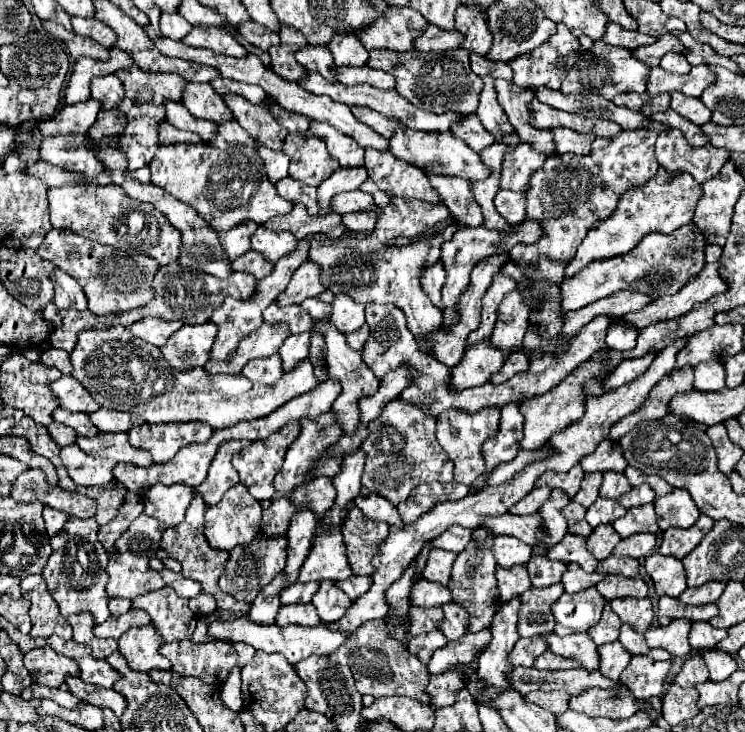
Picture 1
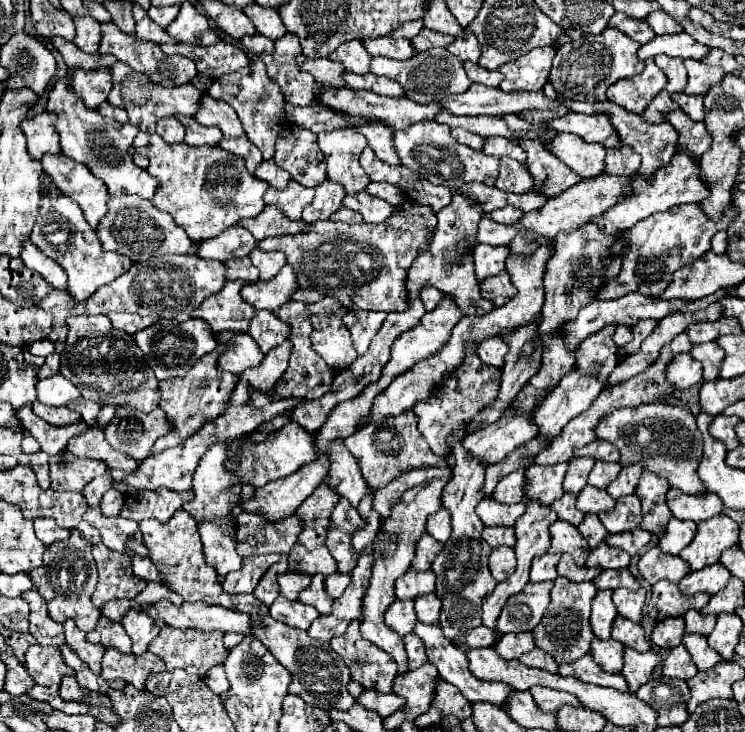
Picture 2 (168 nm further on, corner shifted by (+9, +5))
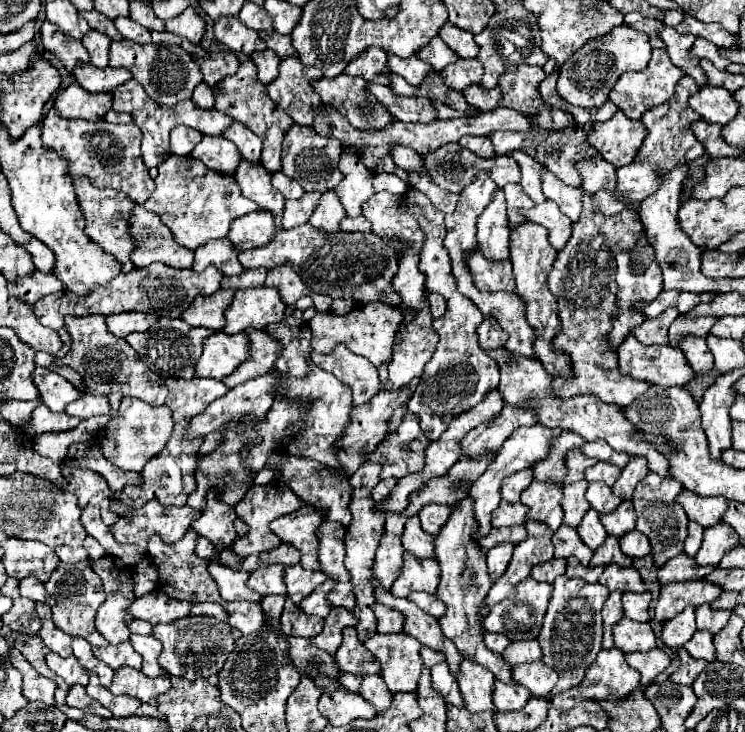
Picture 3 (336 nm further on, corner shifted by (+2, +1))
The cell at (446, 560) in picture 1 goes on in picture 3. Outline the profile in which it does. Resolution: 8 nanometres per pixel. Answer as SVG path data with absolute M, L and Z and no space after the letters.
M419 516L407 520L407 528L403 528L403 548L417 558L435 556L435 536L423 532L419 526Z

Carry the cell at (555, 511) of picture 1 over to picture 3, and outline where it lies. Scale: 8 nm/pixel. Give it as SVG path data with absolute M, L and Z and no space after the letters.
M529 522L527 532L529 532L527 540L515 546L513 558L511 558L505 574L493 582L493 586L485 598L487 606L495 606L503 598L511 596L515 592L515 586L521 580L529 578L533 566L553 558L553 544L551 544L553 530L543 526L543 524Z

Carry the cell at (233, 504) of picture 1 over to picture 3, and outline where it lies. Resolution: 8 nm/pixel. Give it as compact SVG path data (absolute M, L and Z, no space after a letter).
M217 562L217 564L209 564L209 574L217 582L223 600L229 600L229 602L233 602L233 600L261 602L261 594L255 594L255 592L247 590L247 584L245 584L247 578L249 578L247 572L229 570L229 568L225 568Z

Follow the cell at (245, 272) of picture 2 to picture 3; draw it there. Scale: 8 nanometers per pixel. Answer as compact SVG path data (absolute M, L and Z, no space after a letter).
M259 268L259 270L245 270L243 274L239 276L225 276L221 286L223 288L257 288L257 286L263 286L265 284L265 276L267 276L267 270L265 268Z

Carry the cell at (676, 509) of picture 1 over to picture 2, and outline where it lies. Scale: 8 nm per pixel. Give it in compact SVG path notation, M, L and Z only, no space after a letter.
M670 488L666 502L668 502L668 508L672 510L674 518L692 520L692 522L708 520L724 510L722 500L710 492L706 496L696 496L696 494L684 494L682 490Z

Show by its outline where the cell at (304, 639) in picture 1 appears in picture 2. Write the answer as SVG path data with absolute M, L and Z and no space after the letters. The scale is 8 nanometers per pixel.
M160 600L146 610L152 618L162 618L170 626L188 630L218 630L222 634L228 632L240 632L244 636L254 636L252 634L252 618L250 614L226 610L222 606L210 606L204 602L184 602L182 606L172 604L170 600Z

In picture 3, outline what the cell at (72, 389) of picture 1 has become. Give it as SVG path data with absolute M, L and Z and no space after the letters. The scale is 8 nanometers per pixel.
M45 372L35 374L35 386L39 390L39 400L51 410L51 412L63 412L65 406L81 396L81 392L69 384L63 376L57 372Z

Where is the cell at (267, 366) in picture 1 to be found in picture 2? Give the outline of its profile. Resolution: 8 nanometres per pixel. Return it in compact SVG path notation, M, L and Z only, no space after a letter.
M224 332L216 336L218 342L230 342L232 346L220 354L220 368L228 370L232 374L242 374L248 368L260 366L264 360L264 354L260 354L260 348L256 342L252 342L250 334L230 334Z

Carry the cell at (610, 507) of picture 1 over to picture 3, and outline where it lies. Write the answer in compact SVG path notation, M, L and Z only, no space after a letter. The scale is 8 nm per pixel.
M591 482L585 496L587 496L591 508L597 510L599 514L609 514L609 512L613 512L621 504L621 498L615 496L611 492L611 488L603 486L601 482Z

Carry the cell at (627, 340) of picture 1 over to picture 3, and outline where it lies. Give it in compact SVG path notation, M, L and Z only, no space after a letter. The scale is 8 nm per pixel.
M629 334L623 344L617 348L619 354L619 372L621 374L629 374L637 380L645 380L651 384L659 384L663 388L667 386L685 386L695 372L691 370L687 358L683 358L681 348L673 348L673 346L643 346L633 334Z

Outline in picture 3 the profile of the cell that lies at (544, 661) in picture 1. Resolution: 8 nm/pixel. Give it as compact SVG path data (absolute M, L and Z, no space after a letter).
M541 660L515 666L511 670L511 678L517 684L531 690L531 694L535 694L535 696L547 696L551 692L551 688L557 684L555 670L549 668L547 664L543 664Z

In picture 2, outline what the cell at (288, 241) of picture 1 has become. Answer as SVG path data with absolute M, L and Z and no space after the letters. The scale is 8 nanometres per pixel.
M258 246L252 250L250 260L260 270L260 280L274 278L280 272L280 268L286 264L286 258L282 252L264 252Z

